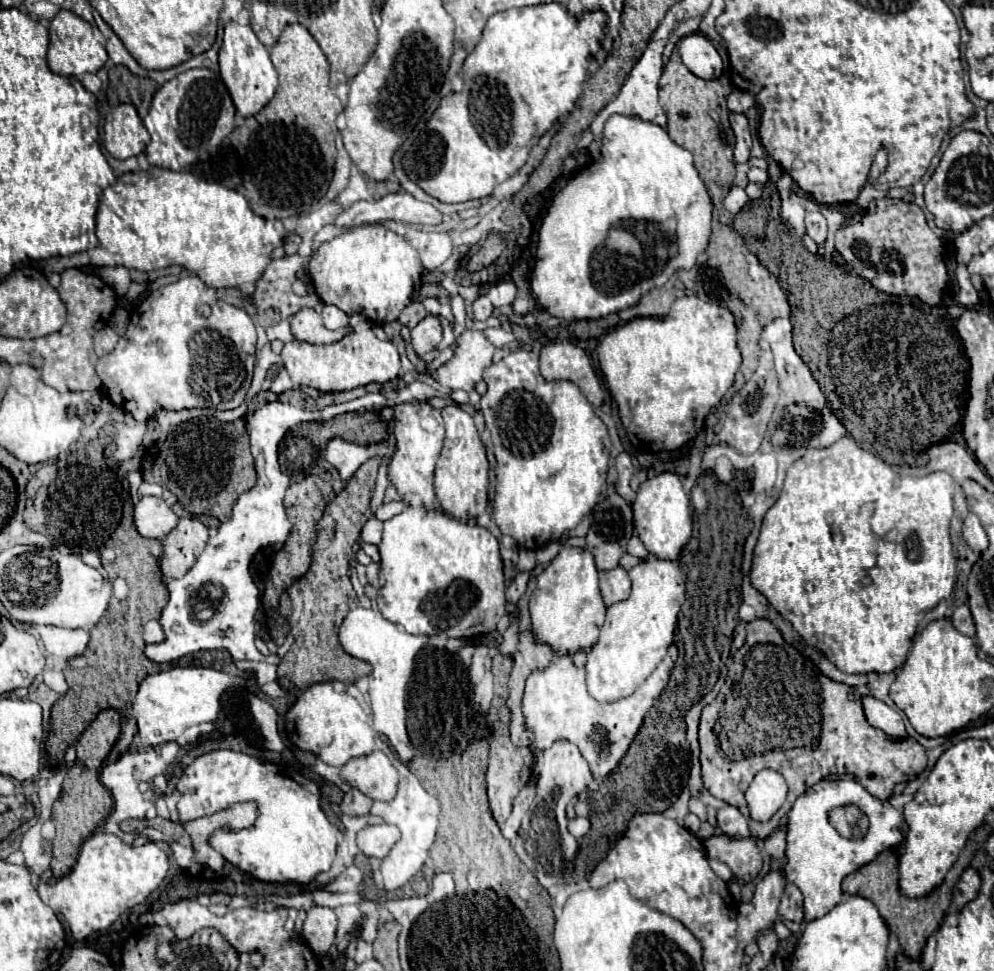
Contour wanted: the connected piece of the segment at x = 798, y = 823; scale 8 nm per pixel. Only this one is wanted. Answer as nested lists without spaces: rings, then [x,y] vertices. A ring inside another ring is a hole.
[[[854,778],[835,781],[823,779],[809,787],[793,803],[787,815],[787,849],[785,877],[795,883],[805,897],[805,921],[823,917],[841,901],[841,881],[845,875],[871,863],[879,853],[903,843],[903,815],[889,803],[873,797]],[[815,799],[815,803],[813,803]],[[841,805],[857,805],[869,819],[869,829],[863,839],[851,841],[841,837],[829,823],[829,811]]]

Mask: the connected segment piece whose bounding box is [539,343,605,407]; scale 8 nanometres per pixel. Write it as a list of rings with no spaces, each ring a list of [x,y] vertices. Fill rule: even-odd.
[[[573,343],[545,345],[541,349],[539,369],[547,381],[567,379],[567,381],[575,383],[581,389],[581,393],[587,397],[589,403],[593,403],[595,407],[601,407],[605,393],[591,367],[589,357],[585,355],[585,351],[581,347],[577,347]]]

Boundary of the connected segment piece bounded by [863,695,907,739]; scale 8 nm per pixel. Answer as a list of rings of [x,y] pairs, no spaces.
[[[863,697],[863,709],[865,709],[865,717],[867,721],[875,727],[875,729],[881,729],[885,731],[889,737],[893,739],[903,739],[907,737],[905,733],[905,725],[903,725],[903,719],[901,715],[887,707],[883,701],[875,699],[875,697]]]

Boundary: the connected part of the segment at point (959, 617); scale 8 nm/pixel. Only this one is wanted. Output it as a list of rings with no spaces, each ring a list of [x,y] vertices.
[[[961,605],[953,611],[951,615],[951,621],[955,625],[955,629],[967,637],[975,637],[975,625],[973,625],[973,617],[971,617],[971,611],[967,605]]]

